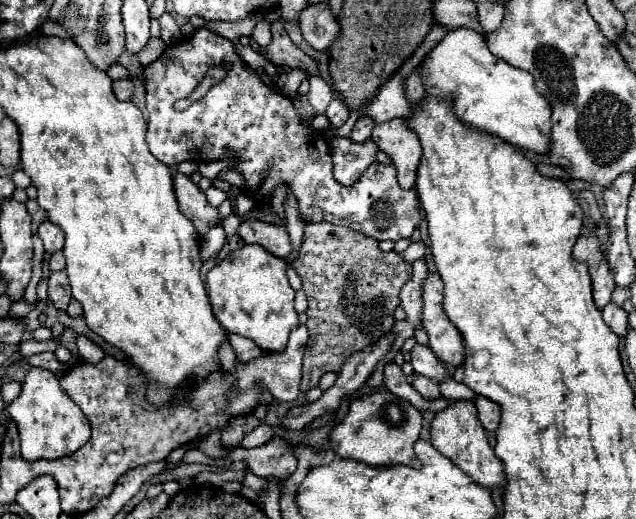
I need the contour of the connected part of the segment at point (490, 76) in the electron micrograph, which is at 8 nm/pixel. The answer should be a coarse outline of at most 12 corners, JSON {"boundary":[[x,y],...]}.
{"boundary":[[454,29],[424,57],[424,89],[514,147],[550,153],[534,77]]}

